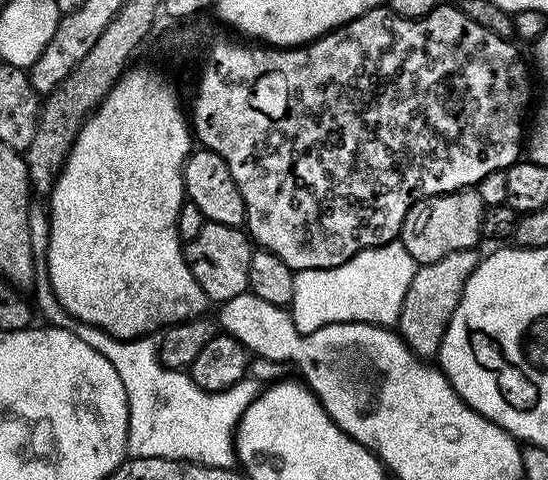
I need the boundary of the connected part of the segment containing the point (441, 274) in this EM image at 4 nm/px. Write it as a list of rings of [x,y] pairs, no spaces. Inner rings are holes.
[[[475,248],[456,250],[437,262],[421,265],[406,291],[406,299],[400,308],[398,332],[409,349],[421,359],[432,359],[439,354],[440,344],[448,330],[448,320],[460,302],[468,276],[480,264],[482,257]]]

